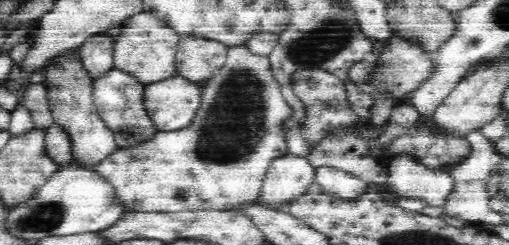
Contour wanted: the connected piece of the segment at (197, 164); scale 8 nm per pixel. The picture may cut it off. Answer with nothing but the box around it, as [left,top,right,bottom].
[95,45,298,212]

